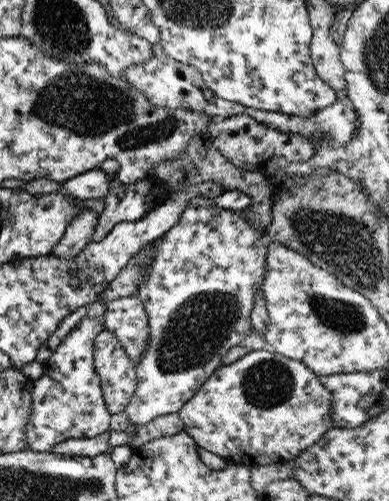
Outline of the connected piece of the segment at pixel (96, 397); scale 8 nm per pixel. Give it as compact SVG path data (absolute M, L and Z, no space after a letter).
M84 317L58 345L52 357L43 363L43 376L32 382L32 412L26 424L28 450L52 453L57 443L70 438L91 438L109 429L111 413L104 403L93 364L94 340L104 329L102 318Z

